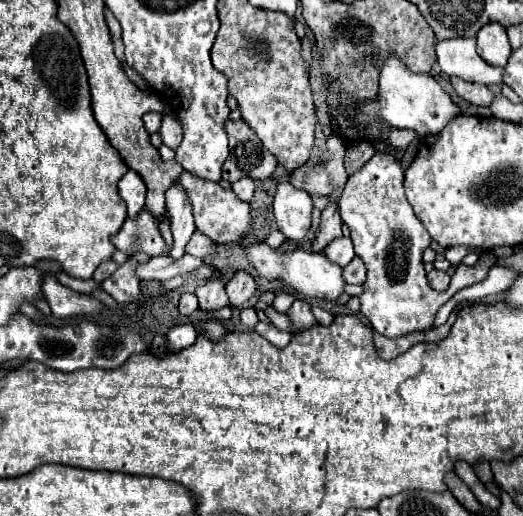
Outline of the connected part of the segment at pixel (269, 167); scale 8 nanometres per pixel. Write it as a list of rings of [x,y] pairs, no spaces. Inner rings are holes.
[[[227,120],[225,130],[229,136],[229,158],[223,164],[223,180],[231,184],[241,178],[267,180],[277,168],[277,158],[261,144],[259,136],[245,120]]]

